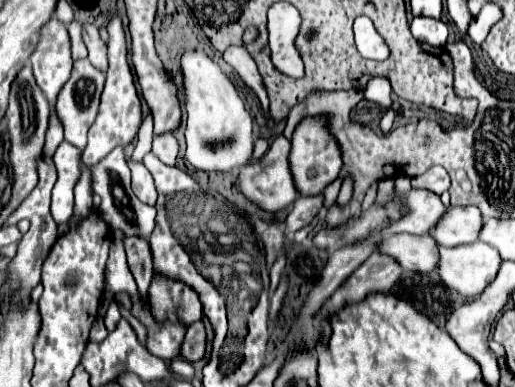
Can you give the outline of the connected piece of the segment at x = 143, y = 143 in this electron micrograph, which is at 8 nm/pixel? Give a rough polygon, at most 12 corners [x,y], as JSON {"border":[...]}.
{"border":[[152,113],[142,121],[132,161],[142,161],[150,151]]}

